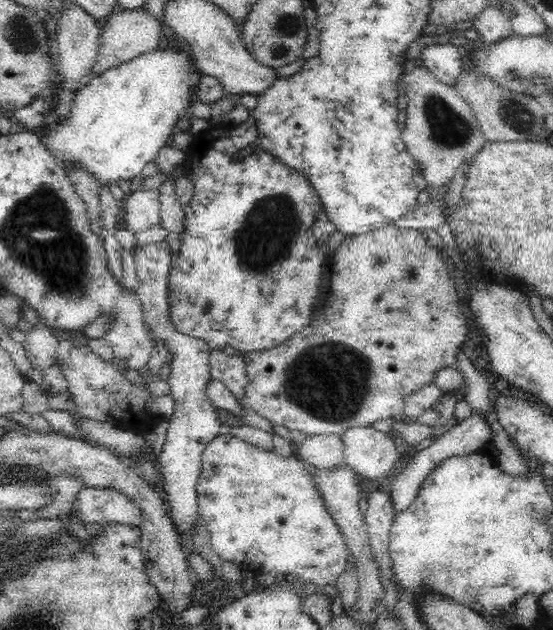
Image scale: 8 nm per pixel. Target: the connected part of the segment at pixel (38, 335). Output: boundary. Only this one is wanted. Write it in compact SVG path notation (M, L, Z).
M43 322L31 327L27 332L22 345L26 351L27 358L33 369L39 370L44 375L44 371L58 365L58 340L54 331L49 329Z

